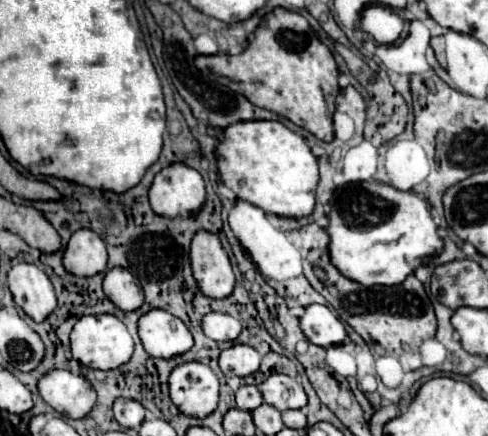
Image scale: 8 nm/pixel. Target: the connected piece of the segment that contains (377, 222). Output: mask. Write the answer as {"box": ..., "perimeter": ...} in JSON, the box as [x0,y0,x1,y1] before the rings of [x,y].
{"box":[327,181,443,287],"perimeter":[[[371,181],[371,183],[349,183],[337,191],[331,201],[331,211],[327,213],[329,225],[329,251],[333,265],[349,279],[359,281],[365,287],[371,285],[401,285],[407,275],[411,275],[425,257],[435,257],[443,251],[443,239],[437,233],[437,225],[429,213],[429,201],[413,191],[399,191],[391,185]]]}

